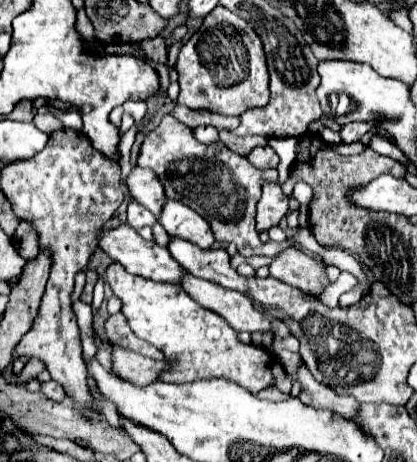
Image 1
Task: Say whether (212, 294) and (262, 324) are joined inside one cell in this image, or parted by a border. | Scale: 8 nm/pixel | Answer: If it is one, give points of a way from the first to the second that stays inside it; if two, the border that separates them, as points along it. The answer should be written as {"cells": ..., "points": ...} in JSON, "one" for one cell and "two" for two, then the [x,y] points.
{"cells":"one","points":[[236,313]]}

